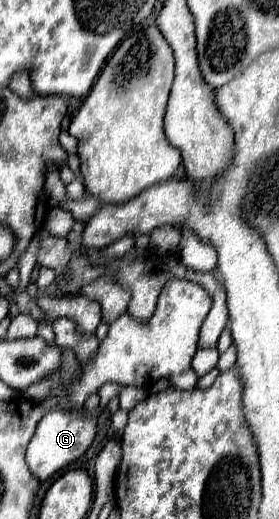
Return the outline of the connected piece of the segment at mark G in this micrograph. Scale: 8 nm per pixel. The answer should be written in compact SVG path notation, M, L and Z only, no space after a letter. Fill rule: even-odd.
M49 411L35 429L35 435L27 447L27 465L33 475L41 481L53 477L57 471L67 467L69 463L77 461L85 455L91 447L97 431L97 417L85 417L83 413L69 413L69 411Z

